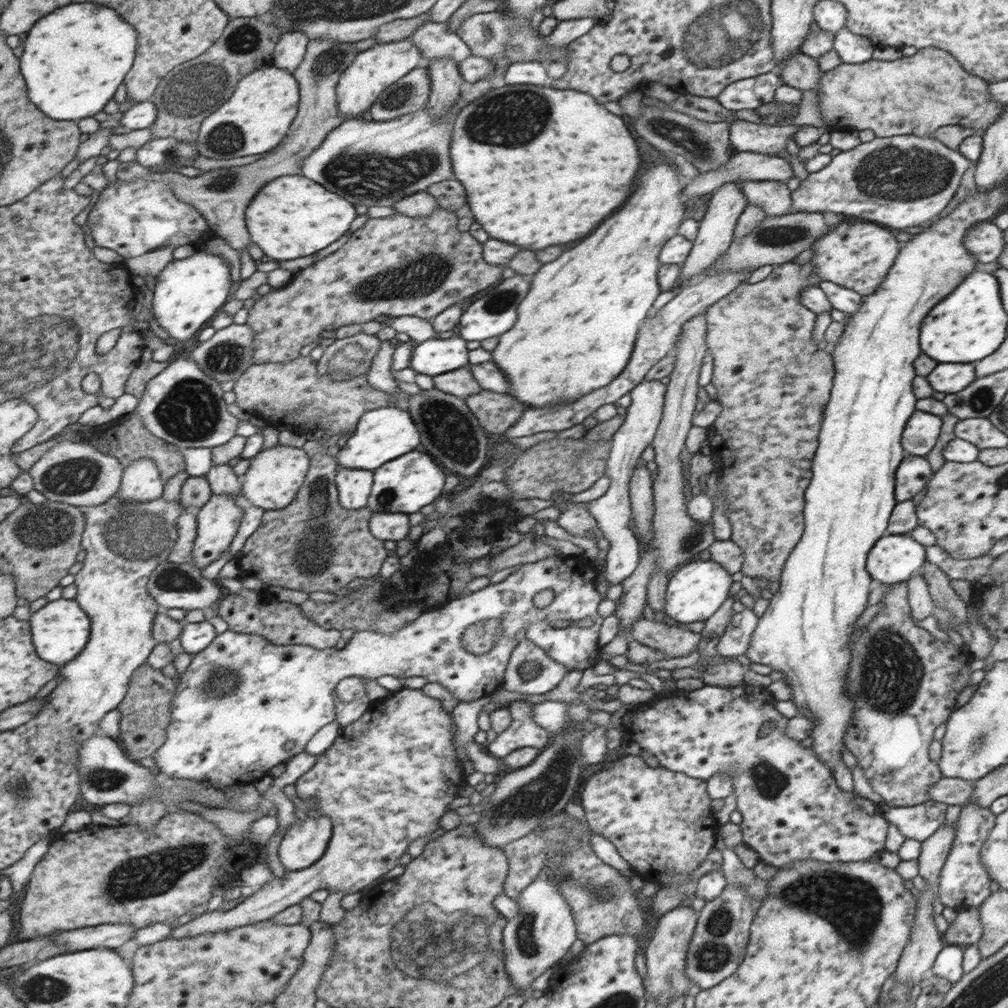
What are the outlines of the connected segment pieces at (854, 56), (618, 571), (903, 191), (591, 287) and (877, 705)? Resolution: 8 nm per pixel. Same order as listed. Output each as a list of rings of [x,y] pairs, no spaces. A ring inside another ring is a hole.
[[[842,26],[833,34],[831,50],[844,64],[860,64],[870,60],[875,49],[867,38],[855,35]]]
[[[658,380],[641,381],[629,391],[630,405],[626,408],[626,415],[617,431],[610,438],[612,440],[612,451],[609,452],[609,460],[605,467],[605,476],[609,478],[609,485],[605,493],[597,499],[587,502],[587,508],[591,517],[597,523],[599,532],[603,539],[609,543],[609,550],[604,556],[605,581],[609,586],[619,585],[634,572],[639,558],[637,552],[639,543],[635,532],[628,528],[631,517],[630,500],[628,498],[628,482],[640,458],[641,452],[652,443],[657,425],[662,415],[664,403],[664,392],[666,385]]]
[[[907,134],[887,138],[873,137],[869,142],[859,143],[851,150],[832,156],[827,166],[818,172],[809,173],[799,187],[790,192],[789,212],[842,214],[846,218],[856,218],[899,230],[921,226],[945,208],[947,200],[951,200],[956,194],[960,180],[968,168],[967,158],[961,156],[958,150],[947,148],[941,141],[929,136]]]
[[[657,164],[657,166],[645,168],[641,172],[641,180],[637,180],[637,188],[633,188],[633,196],[629,196],[629,200],[625,200],[625,204],[613,216],[609,216],[609,220],[605,220],[605,224],[601,224],[601,228],[597,228],[597,232],[593,232],[593,236],[587,236],[585,240],[581,240],[573,248],[565,250],[557,260],[543,264],[533,274],[533,288],[529,288],[529,296],[525,296],[525,300],[521,300],[521,320],[517,320],[517,328],[513,328],[513,332],[509,332],[509,336],[498,338],[498,343],[490,352],[490,361],[499,368],[505,368],[505,376],[509,376],[507,380],[509,380],[509,384],[513,384],[513,390],[508,390],[507,395],[521,401],[527,408],[549,406],[549,404],[569,402],[587,395],[588,392],[611,383],[617,375],[621,374],[631,358],[631,348],[635,348],[637,328],[639,328],[641,320],[645,318],[649,306],[653,304],[655,296],[659,294],[657,276],[655,276],[657,266],[659,266],[659,254],[664,244],[672,236],[675,236],[675,230],[677,230],[681,216],[683,216],[683,202],[679,200],[679,192],[681,192],[681,184],[675,178],[675,170],[671,166]]]
[[[903,581],[903,583],[888,586],[887,592],[877,603],[881,604],[883,609],[866,624],[863,631],[861,631],[861,635],[857,638],[857,642],[854,642],[854,647],[850,654],[851,659],[849,659],[849,672],[846,675],[846,691],[848,692],[848,697],[853,699],[855,703],[854,716],[850,720],[849,727],[846,728],[844,743],[847,746],[847,750],[856,758],[856,764],[861,767],[861,772],[863,772],[866,782],[870,783],[871,788],[879,794],[889,808],[911,807],[930,800],[930,786],[936,784],[942,777],[937,763],[929,758],[929,745],[933,739],[932,732],[936,726],[947,722],[948,715],[951,715],[951,710],[955,708],[955,696],[965,688],[961,676],[967,678],[967,668],[965,668],[967,666],[967,654],[961,650],[963,644],[957,644],[957,640],[941,640],[940,636],[933,636],[933,632],[927,632],[925,628],[917,627],[917,624],[913,623],[913,613],[907,603],[907,583]]]

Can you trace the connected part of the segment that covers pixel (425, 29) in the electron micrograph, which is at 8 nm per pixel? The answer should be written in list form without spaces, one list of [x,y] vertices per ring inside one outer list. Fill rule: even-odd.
[[[447,21],[424,22],[411,37],[413,45],[421,50],[423,63],[439,57],[451,57],[455,65],[470,56],[469,48],[454,32],[449,32]]]

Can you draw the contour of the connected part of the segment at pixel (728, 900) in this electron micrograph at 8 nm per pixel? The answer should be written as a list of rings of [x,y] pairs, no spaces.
[[[729,884],[717,898],[707,899],[698,911],[696,932],[685,960],[685,972],[700,990],[710,989],[735,972],[745,954],[756,906],[755,900],[746,896],[740,886]]]

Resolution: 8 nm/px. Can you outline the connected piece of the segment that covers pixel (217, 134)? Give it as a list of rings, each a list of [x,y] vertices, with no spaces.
[[[273,65],[253,72],[233,93],[232,100],[222,105],[202,124],[197,140],[198,150],[207,158],[231,160],[273,151],[284,142],[300,112],[300,82],[294,74]]]

